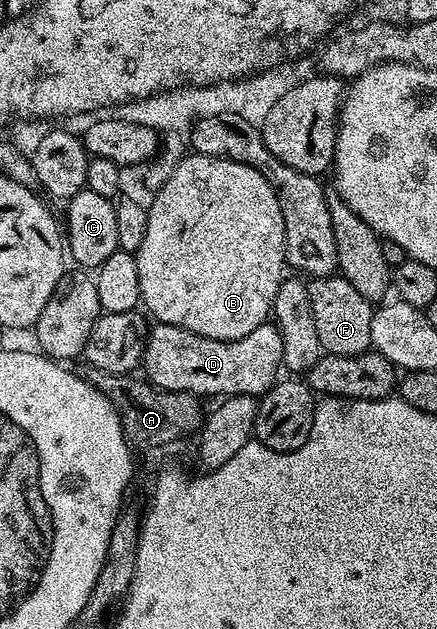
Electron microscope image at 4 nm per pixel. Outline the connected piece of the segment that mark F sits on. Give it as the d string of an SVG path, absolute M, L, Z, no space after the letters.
M338 273L326 275L320 279L311 279L307 283L307 292L309 293L309 305L313 309L313 325L317 325L319 346L324 352L329 354L360 355L371 347L370 321L373 304L365 297L361 297L361 293L357 293L357 289L353 289L353 285L349 285L349 281L345 281L342 275Z

